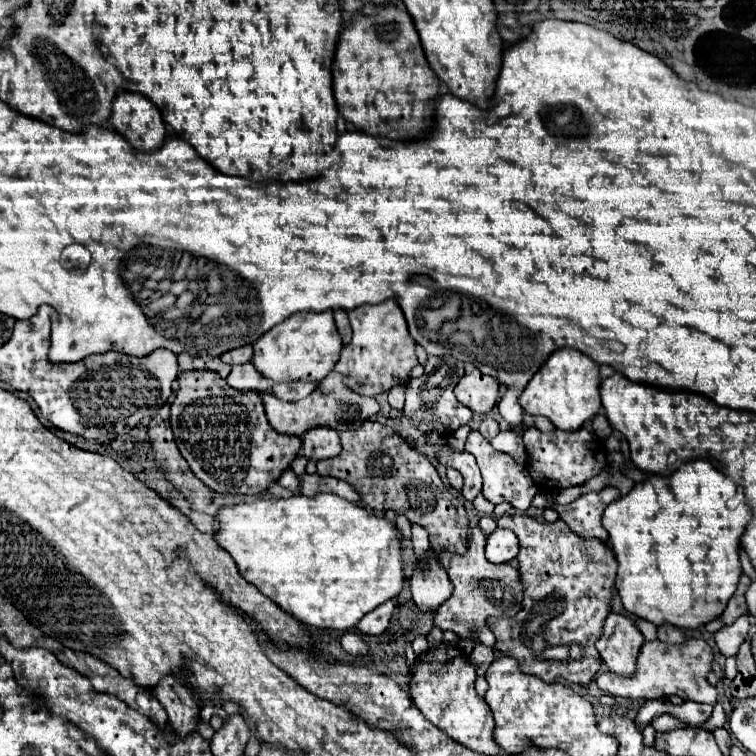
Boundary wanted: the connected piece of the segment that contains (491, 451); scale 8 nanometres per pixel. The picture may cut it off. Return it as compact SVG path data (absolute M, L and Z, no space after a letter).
M472 431L466 439L466 451L472 453L478 461L478 467L482 471L482 477L484 477L484 489L482 489L482 495L490 501L490 503L510 503L512 507L516 507L518 511L526 511L530 505L532 505L532 499L536 495L536 485L532 481L532 477L528 475L526 467L524 465L518 465L510 455L506 453L500 453L496 451L478 431Z

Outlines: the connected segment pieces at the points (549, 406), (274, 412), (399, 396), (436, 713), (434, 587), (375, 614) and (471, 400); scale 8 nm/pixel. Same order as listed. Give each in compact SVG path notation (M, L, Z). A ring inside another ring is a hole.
M564 347L550 355L544 367L528 381L520 395L520 405L530 415L546 417L560 431L576 431L600 409L600 365L584 353Z
M328 373L320 383L318 387L314 389L312 395L308 395L306 399L302 401L296 401L296 403L288 403L288 401L280 401L278 397L274 397L272 393L262 393L260 395L262 401L264 401L264 407L266 407L266 415L268 415L268 421L270 425L278 431L278 433L284 433L284 435L296 435L296 437L302 437L308 429L314 429L314 427L330 427L334 431L352 431L352 429L360 429L360 425L368 419L372 419L372 415L378 413L380 405L376 403L376 399L372 397L364 397L360 393L354 393L352 389L348 389L344 383L342 383L342 377L340 373Z
M392 387L388 393L388 403L392 409L400 411L404 407L404 387Z
M442 643L438 649L428 651L422 655L410 673L410 695L422 715L442 729L450 739L458 741L460 745L482 753L482 755L500 755L502 749L496 745L492 731L494 719L488 711L484 699L474 691L476 671L466 659L466 655L448 643Z
M432 555L426 563L428 567L422 569L418 565L414 569L414 577L410 579L412 601L422 613L436 611L452 595L452 583L446 571L440 567L436 555Z
M386 601L384 605L376 607L372 613L366 613L358 621L356 629L360 633L364 633L364 635L380 635L380 633L384 633L388 623L390 623L390 615L394 613L394 609L396 609L396 603L394 601Z
M478 369L464 375L456 385L456 399L470 407L474 413L488 413L498 401L498 381L490 375L482 375Z

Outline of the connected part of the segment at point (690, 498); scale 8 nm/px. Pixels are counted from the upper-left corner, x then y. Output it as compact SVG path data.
M698 459L670 477L652 475L648 481L638 483L626 497L606 507L602 525L610 533L610 545L618 561L616 589L630 615L646 619L656 627L674 625L678 629L696 629L724 613L742 577L738 559L740 537L752 519L752 509L746 503L730 507L734 497L736 485L732 477L714 469L706 459Z

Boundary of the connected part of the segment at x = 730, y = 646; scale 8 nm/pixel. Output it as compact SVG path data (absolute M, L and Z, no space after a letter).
M740 617L734 625L730 627L722 627L716 635L714 635L714 641L716 641L716 647L718 651L724 655L724 657L732 657L738 653L740 645L744 643L746 639L746 633L748 633L748 617Z

